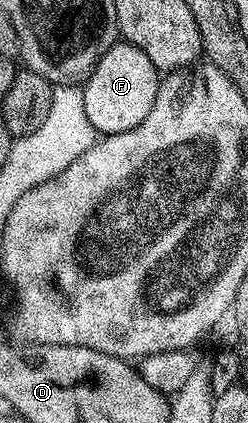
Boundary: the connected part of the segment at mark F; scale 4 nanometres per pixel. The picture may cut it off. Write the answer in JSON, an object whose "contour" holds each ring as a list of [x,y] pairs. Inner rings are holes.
{"contour":[[[118,40],[98,60],[94,72],[83,83],[86,100],[86,116],[97,135],[117,134],[130,128],[138,128],[154,108],[158,96],[161,75],[156,66],[150,64],[150,56],[129,42]]]}

